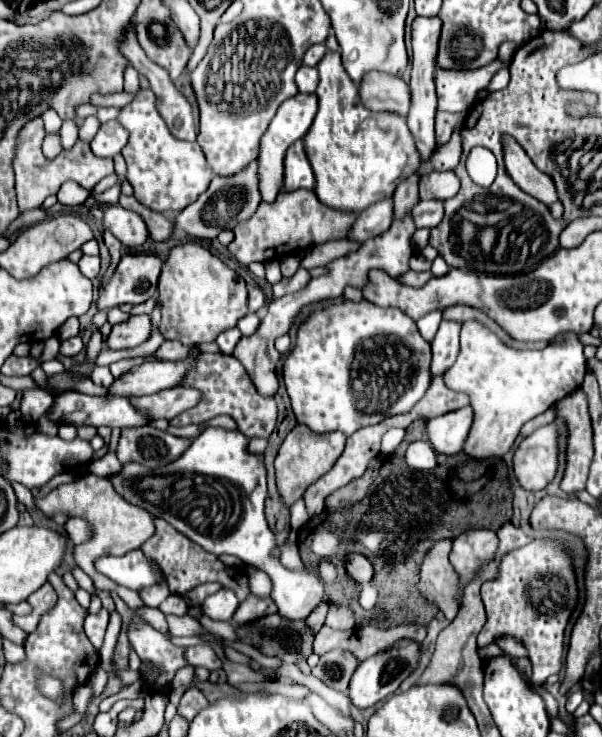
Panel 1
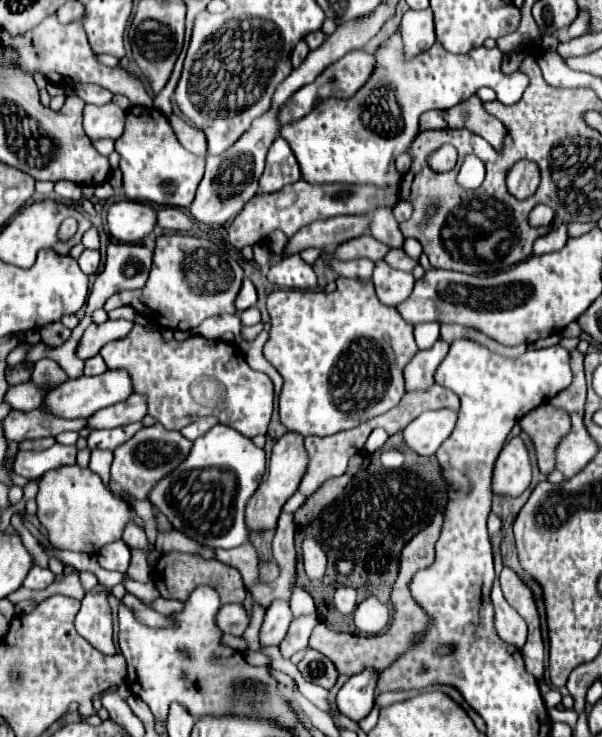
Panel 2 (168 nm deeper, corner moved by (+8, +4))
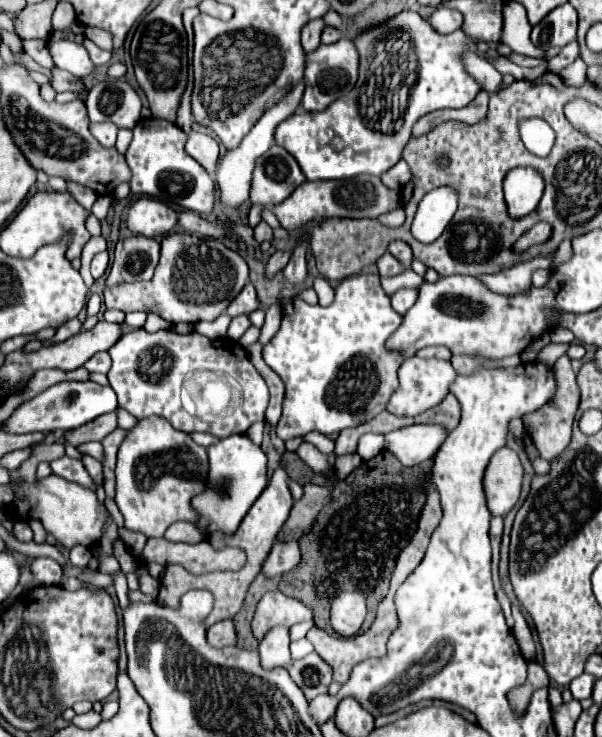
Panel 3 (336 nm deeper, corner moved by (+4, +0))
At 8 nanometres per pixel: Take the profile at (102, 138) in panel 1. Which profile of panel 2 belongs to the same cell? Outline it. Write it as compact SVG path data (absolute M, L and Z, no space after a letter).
M112 102L104 106L88 104L84 108L84 132L90 140L102 140L102 138L118 140L124 130L124 118L126 112Z

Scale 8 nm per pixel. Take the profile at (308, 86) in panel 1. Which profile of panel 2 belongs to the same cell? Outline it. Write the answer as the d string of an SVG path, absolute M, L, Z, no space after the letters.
M304 40L294 48L294 52L292 52L292 68L294 68L294 70L304 62L304 58L306 58L308 52L310 52L310 50L308 50L308 46L306 46Z

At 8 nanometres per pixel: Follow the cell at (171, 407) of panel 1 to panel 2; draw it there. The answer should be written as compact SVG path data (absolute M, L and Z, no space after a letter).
M132 394L128 400L98 410L90 416L88 428L116 428L130 422L138 422L148 414L148 398L144 394Z

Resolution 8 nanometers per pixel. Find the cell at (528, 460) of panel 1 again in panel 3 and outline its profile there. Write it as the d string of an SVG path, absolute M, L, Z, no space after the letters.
M500 448L486 466L482 486L486 506L492 516L506 516L520 498L522 464L518 454L510 448Z

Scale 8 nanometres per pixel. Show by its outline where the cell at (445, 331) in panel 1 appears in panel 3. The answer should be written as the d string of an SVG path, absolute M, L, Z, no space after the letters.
M414 356L414 358L402 362L402 366L398 370L398 380L400 380L400 386L390 396L390 400L386 404L386 412L394 414L394 416L418 416L418 414L434 408L448 396L450 386L456 380L456 372L450 362L444 362L438 358L424 360L424 358Z

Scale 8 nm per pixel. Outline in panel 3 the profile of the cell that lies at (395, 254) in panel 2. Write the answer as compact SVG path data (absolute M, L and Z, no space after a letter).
M388 252L376 262L380 276L398 276L400 272L404 272L402 264L398 264L398 260L394 260L394 256L390 256Z

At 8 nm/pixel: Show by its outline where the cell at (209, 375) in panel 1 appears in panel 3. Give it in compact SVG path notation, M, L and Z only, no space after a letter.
M144 328L124 332L124 336L108 350L112 368L108 372L110 386L118 396L118 406L136 418L164 416L182 432L208 432L218 438L244 434L254 422L264 422L268 406L268 386L248 360L248 352L230 338L210 340L198 332L178 334L174 330L146 332Z

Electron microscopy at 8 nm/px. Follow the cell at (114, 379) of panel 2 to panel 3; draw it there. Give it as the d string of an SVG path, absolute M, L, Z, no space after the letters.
M58 382L34 398L22 402L10 418L2 422L4 432L26 434L26 432L54 432L54 430L74 430L106 412L118 408L116 394L110 386L100 386L96 382Z

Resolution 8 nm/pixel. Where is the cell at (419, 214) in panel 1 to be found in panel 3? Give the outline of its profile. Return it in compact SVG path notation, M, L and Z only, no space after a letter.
M398 208L398 210L394 210L394 212L382 214L382 216L378 216L378 222L384 224L384 226L388 226L388 228L398 228L398 226L404 224L404 210Z

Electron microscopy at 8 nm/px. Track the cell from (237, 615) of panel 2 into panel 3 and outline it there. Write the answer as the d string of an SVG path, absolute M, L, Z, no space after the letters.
M222 620L206 630L206 640L212 648L226 648L236 644L236 630L232 620Z

